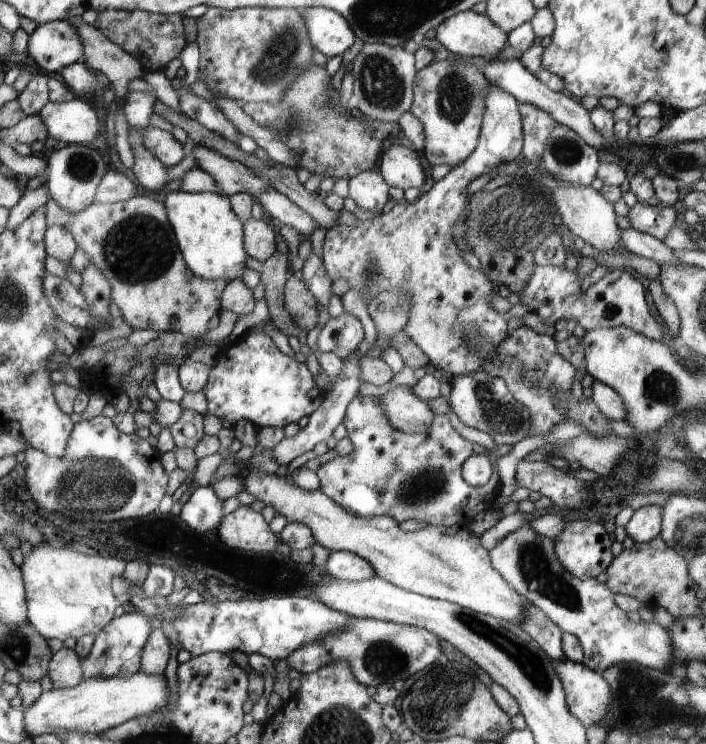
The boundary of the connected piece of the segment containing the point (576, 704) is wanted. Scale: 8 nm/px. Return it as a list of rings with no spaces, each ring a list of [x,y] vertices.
[[[570,660],[554,661],[554,670],[565,687],[565,700],[569,711],[585,724],[586,728],[599,725],[610,710],[613,691],[604,676]]]

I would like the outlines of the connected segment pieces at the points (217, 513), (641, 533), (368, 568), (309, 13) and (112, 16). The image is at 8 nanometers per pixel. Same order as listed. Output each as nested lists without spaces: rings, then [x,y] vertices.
[[[198,487],[180,510],[180,518],[194,532],[217,532],[222,526],[224,500],[218,498],[213,487]]]
[[[656,504],[642,506],[632,514],[626,524],[627,536],[636,544],[650,542],[661,534],[662,508]]]
[[[330,551],[330,556],[321,572],[334,576],[334,578],[353,582],[372,579],[376,576],[370,562],[345,551]]]
[[[324,7],[304,11],[303,18],[310,34],[310,42],[328,59],[343,56],[355,43],[356,32],[352,32],[352,26],[348,26],[344,17],[337,11]]]
[[[104,10],[99,14],[100,16],[93,26],[102,30],[111,42],[138,59],[138,62],[142,63],[148,73],[165,72],[168,64],[176,56],[180,56],[182,50],[186,47],[184,20],[180,13],[162,15],[142,10]]]

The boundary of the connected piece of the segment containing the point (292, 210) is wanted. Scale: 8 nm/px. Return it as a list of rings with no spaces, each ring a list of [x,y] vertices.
[[[268,190],[264,194],[258,194],[256,201],[262,205],[266,215],[279,220],[282,226],[290,226],[300,237],[305,236],[310,239],[315,229],[319,228],[312,216],[298,208],[280,192]]]

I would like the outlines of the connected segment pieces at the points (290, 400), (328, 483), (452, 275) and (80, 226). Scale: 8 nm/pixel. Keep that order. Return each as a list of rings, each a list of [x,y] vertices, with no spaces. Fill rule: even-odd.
[[[252,330],[244,340],[221,349],[216,364],[210,370],[209,380],[203,392],[208,401],[208,412],[220,418],[222,422],[232,422],[233,427],[237,422],[247,420],[257,428],[285,428],[286,424],[298,424],[302,416],[315,413],[325,401],[326,393],[314,382],[307,364],[296,362],[294,358],[286,355],[274,344],[274,338],[270,338],[262,330]]]
[[[358,395],[350,402],[342,424],[348,430],[348,438],[354,445],[352,452],[340,456],[336,451],[335,457],[323,463],[316,475],[320,480],[320,491],[352,514],[362,515],[364,518],[388,516],[398,523],[412,519],[425,522],[426,526],[468,528],[477,514],[495,508],[494,502],[498,494],[498,466],[494,464],[497,460],[496,453],[488,452],[487,448],[462,438],[452,427],[449,416],[434,416],[426,430],[405,433],[390,426],[388,418],[382,414],[378,396]],[[473,454],[483,454],[494,464],[492,477],[484,486],[470,486],[462,478],[463,464]]]
[[[490,83],[486,88],[486,112],[482,119],[481,137],[478,138],[477,149],[470,154],[466,161],[454,167],[444,178],[432,186],[427,195],[422,194],[418,200],[410,203],[399,203],[388,210],[386,214],[381,213],[372,220],[359,221],[356,224],[340,224],[326,232],[324,244],[322,244],[323,266],[328,272],[332,282],[346,280],[350,290],[358,292],[366,303],[380,292],[386,290],[404,290],[410,300],[410,314],[408,324],[404,326],[404,333],[428,356],[431,361],[430,367],[437,372],[445,372],[454,376],[466,375],[474,370],[484,367],[484,352],[478,350],[484,344],[502,343],[510,334],[507,321],[503,314],[496,312],[490,306],[490,300],[494,294],[498,295],[497,287],[489,280],[482,270],[472,270],[458,244],[454,242],[454,226],[460,220],[458,218],[458,196],[468,194],[470,182],[478,176],[490,174],[492,170],[498,170],[500,164],[514,162],[514,158],[522,155],[524,138],[523,125],[521,122],[519,103],[498,88],[496,84]]]
[[[141,192],[125,202],[92,204],[82,212],[68,212],[66,208],[58,206],[58,202],[48,194],[48,203],[45,206],[48,226],[58,224],[62,228],[68,228],[78,247],[88,257],[90,256],[90,260],[96,264],[98,270],[109,279],[110,287],[113,288],[114,302],[118,304],[124,316],[123,321],[134,329],[175,331],[196,339],[206,335],[208,322],[220,310],[220,294],[224,293],[229,282],[198,278],[198,275],[194,275],[186,267],[164,203],[155,200],[153,195]]]

